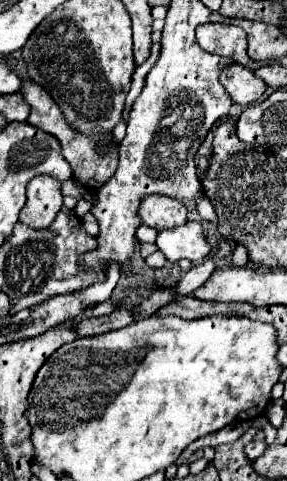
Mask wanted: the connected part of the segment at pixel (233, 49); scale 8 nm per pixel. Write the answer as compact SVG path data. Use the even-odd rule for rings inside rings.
M203 24L197 28L197 42L203 46L203 50L229 56L251 70L261 66L259 62L251 62L251 58L247 56L247 34L243 32L243 28L227 24Z

